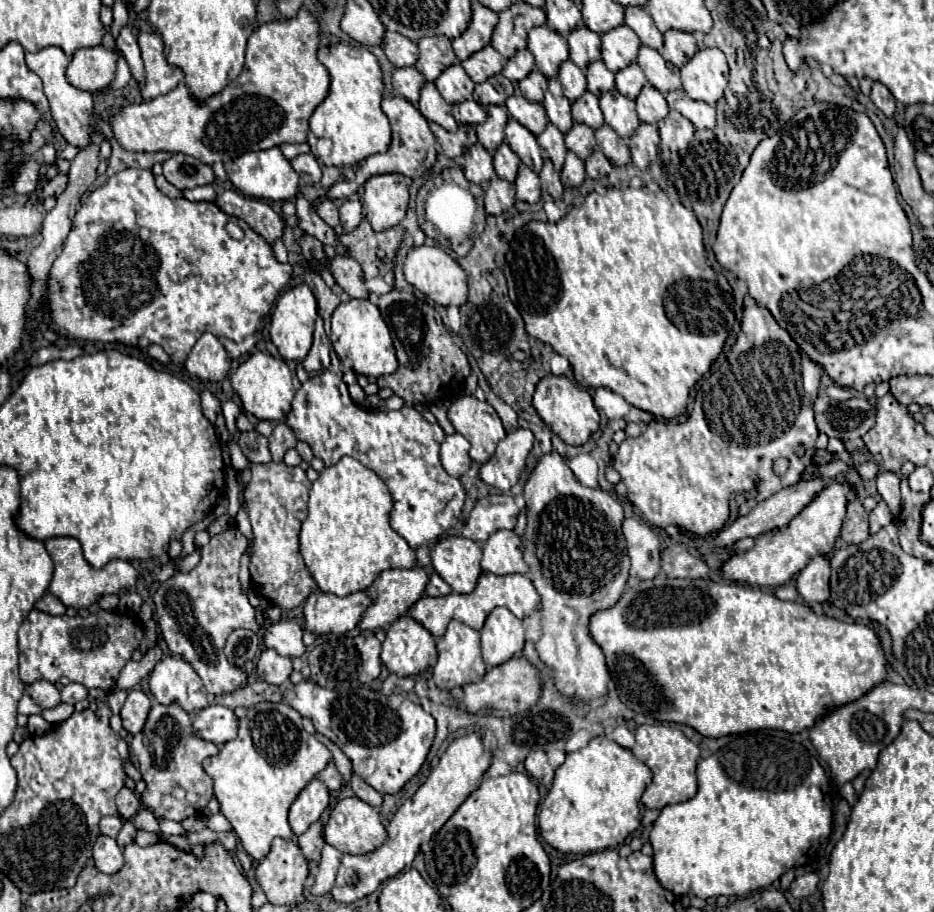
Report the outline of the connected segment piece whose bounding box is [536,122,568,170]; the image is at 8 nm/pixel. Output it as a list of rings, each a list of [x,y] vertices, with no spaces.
[[[550,122],[546,124],[546,130],[542,134],[536,136],[540,142],[540,148],[546,152],[546,156],[552,160],[552,164],[560,170],[564,164],[564,156],[566,156],[566,144],[564,144],[564,134],[552,126]]]

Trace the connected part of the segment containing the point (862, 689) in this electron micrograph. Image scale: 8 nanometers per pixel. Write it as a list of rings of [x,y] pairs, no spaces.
[[[658,576],[658,580],[642,580],[636,586],[628,588],[612,608],[596,612],[590,620],[590,632],[592,632],[592,638],[598,642],[598,646],[604,650],[612,680],[616,680],[616,686],[618,686],[618,696],[628,708],[660,722],[688,724],[708,738],[720,738],[728,734],[740,734],[740,732],[762,730],[762,728],[802,732],[804,728],[812,728],[818,720],[822,720],[832,710],[846,706],[854,700],[860,700],[864,694],[868,694],[868,690],[888,682],[886,678],[888,660],[884,656],[884,650],[880,648],[880,640],[876,632],[870,626],[840,622],[824,614],[818,616],[804,604],[784,602],[784,600],[778,600],[772,592],[764,592],[760,588],[750,588],[750,586],[734,584],[734,582],[678,580],[678,578],[672,580],[666,576]]]

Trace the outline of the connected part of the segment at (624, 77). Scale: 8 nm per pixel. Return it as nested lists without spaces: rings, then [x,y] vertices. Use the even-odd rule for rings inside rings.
[[[632,62],[630,66],[616,72],[616,90],[620,90],[620,94],[624,94],[632,100],[638,96],[644,82],[646,82],[646,76],[636,62]]]

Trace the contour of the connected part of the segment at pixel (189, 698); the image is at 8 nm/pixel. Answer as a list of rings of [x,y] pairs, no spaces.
[[[164,656],[150,674],[150,692],[160,704],[178,704],[186,712],[198,712],[210,706],[208,692],[192,670],[178,656]]]

